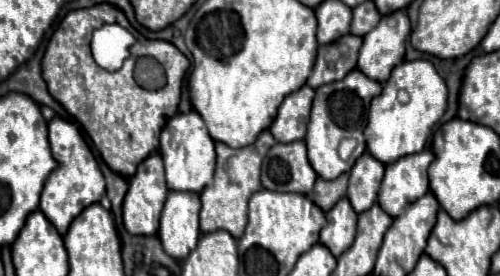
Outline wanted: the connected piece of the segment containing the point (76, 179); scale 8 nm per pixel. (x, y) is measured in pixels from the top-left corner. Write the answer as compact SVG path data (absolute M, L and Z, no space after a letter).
M54 117L48 123L48 139L50 139L52 155L58 165L50 173L50 177L44 185L44 191L40 197L40 211L56 227L56 231L60 235L66 235L72 219L78 217L78 213L82 213L82 209L86 209L86 205L98 203L102 199L102 195L106 193L106 181L98 167L98 161L96 161L94 153L90 151L88 143L84 141L78 125L64 121L60 117Z

